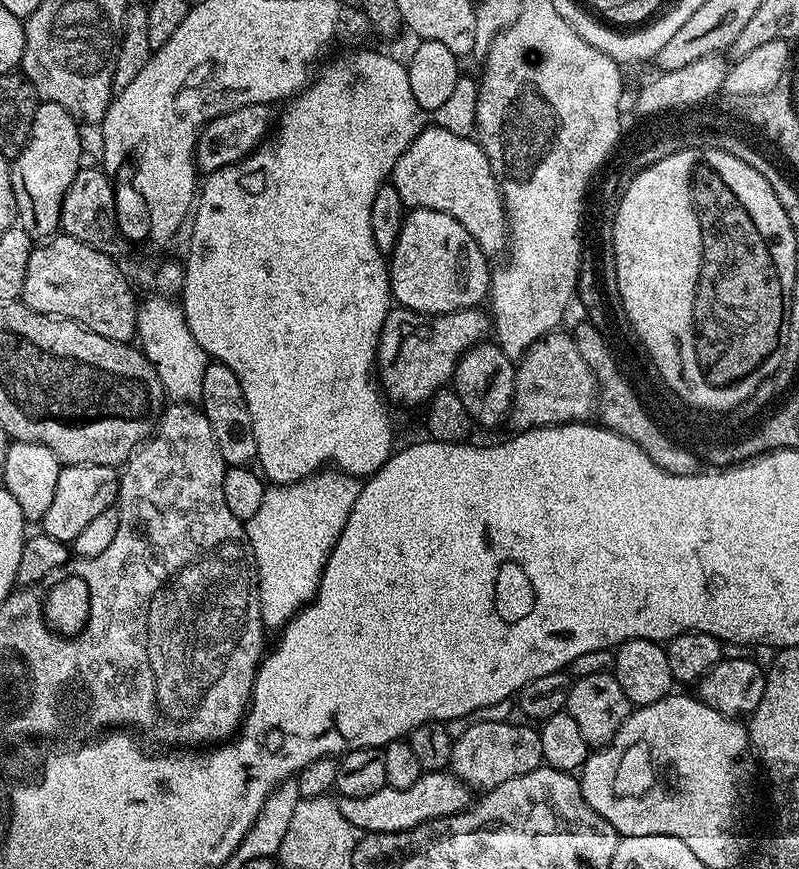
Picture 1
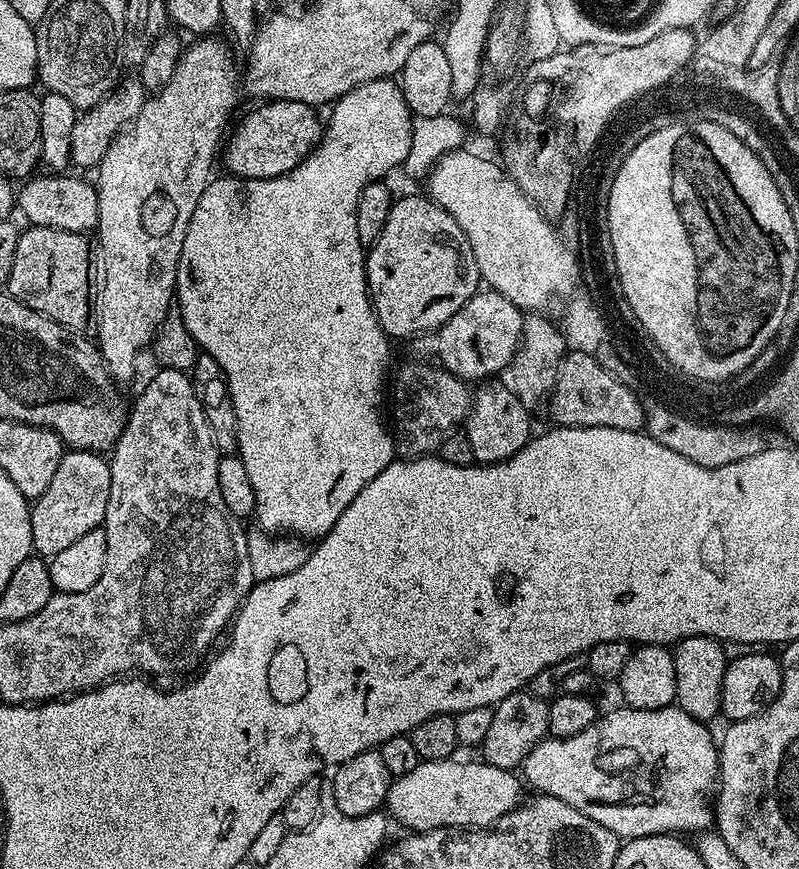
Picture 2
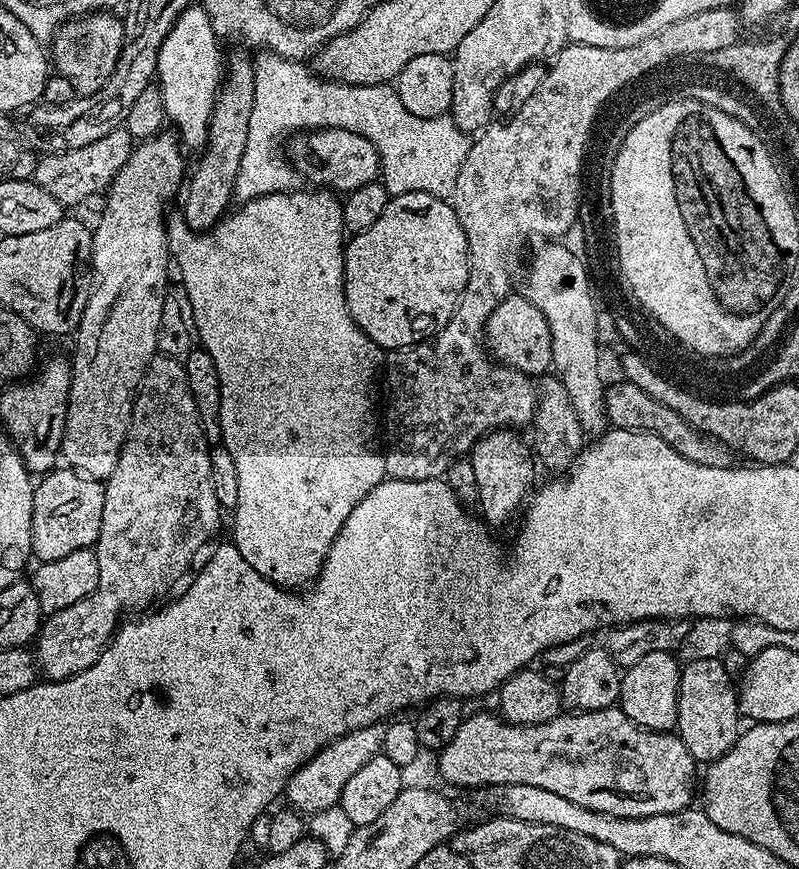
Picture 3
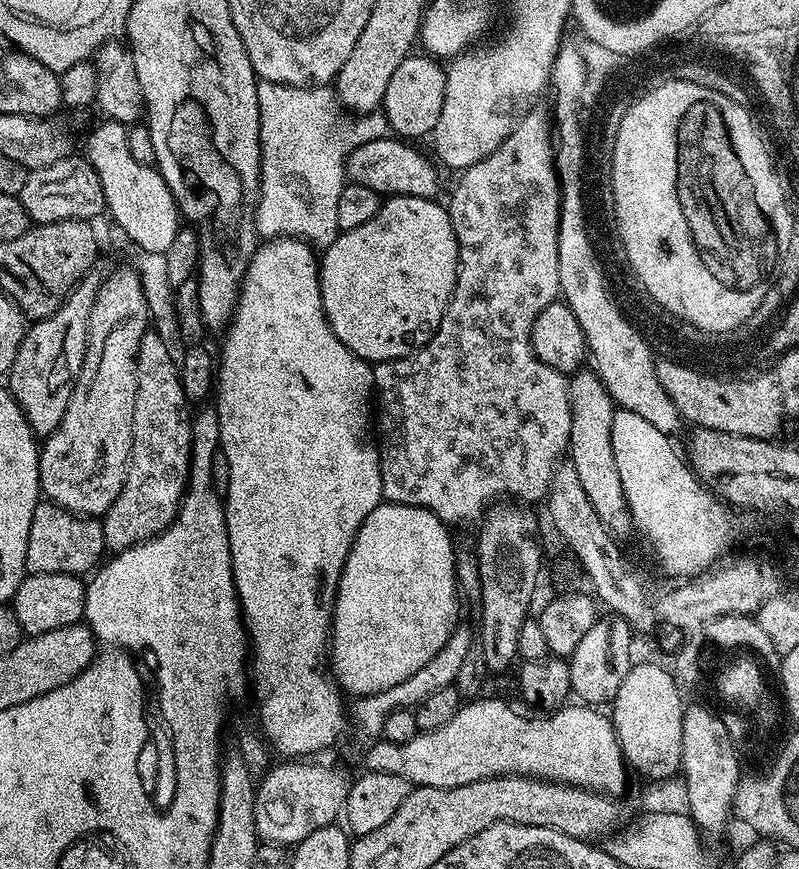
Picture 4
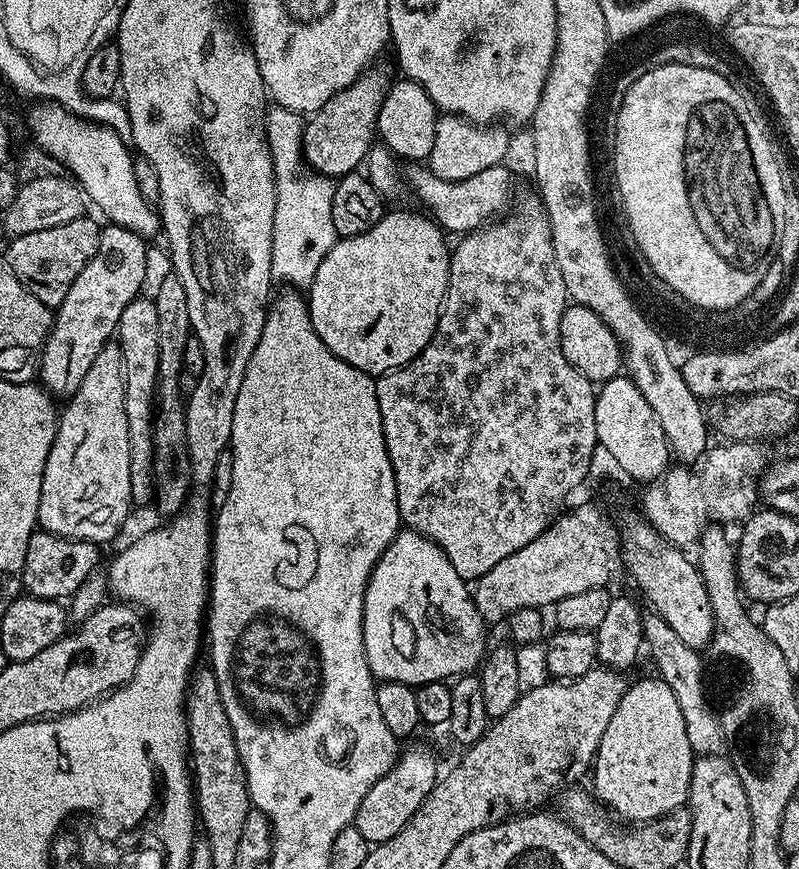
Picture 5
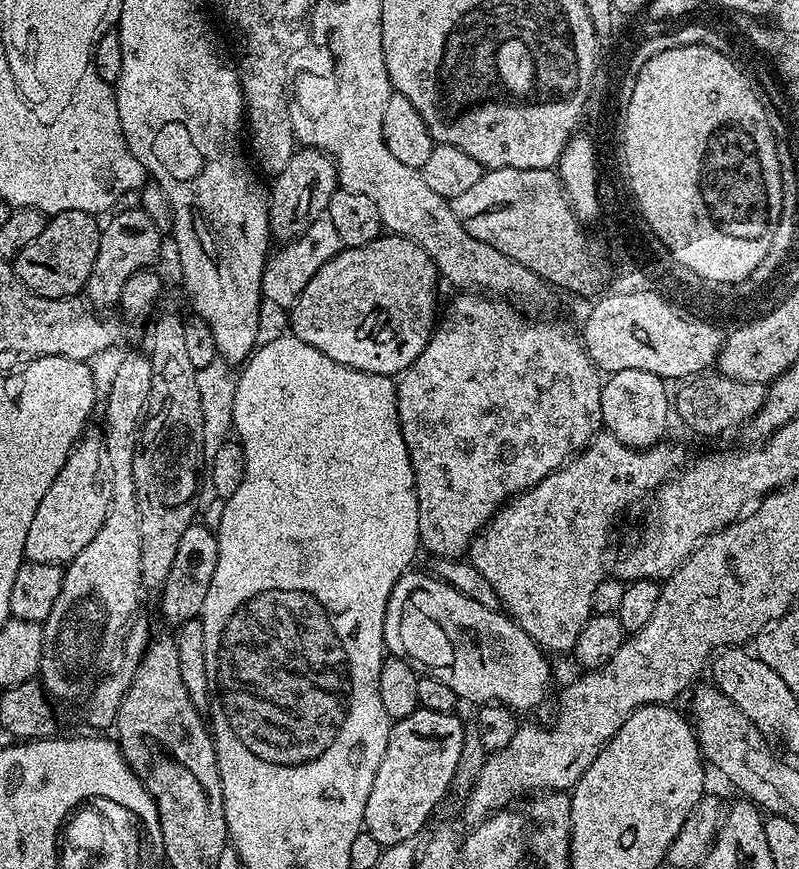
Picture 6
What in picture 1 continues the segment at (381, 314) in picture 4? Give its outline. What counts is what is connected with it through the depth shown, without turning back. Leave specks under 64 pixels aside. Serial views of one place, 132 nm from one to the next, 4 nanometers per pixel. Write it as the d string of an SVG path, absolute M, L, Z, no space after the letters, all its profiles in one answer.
M413 208L404 217L396 249L390 253L392 299L401 308L441 316L485 303L490 283L490 260L466 234L466 226L450 214Z

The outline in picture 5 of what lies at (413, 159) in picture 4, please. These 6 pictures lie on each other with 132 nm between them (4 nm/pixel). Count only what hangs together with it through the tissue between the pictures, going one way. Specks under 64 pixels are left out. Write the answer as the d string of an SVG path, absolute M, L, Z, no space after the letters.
M495 164L490 170L482 170L482 174L474 174L474 178L447 180L438 178L426 166L412 166L406 172L406 180L412 183L416 196L425 204L433 220L444 229L445 233L463 234L483 228L485 224L503 217L509 211L512 196L512 176L504 164Z

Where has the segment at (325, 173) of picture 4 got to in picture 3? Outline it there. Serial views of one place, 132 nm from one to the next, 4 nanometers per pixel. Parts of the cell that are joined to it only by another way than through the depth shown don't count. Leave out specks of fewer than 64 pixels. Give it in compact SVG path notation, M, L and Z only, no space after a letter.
M267 50L257 51L252 65L254 66L254 111L250 114L250 130L246 134L246 154L242 154L242 166L238 166L238 178L234 186L234 197L237 201L253 200L259 196L274 194L275 192L293 191L297 187L296 180L298 181L298 173L286 159L285 153L282 151L282 141L285 139L284 132L288 132L287 134L295 134L301 130L315 130L318 128L341 128L342 130L350 130L354 134L362 134L362 138L369 140L380 155L382 161L382 180L388 189L389 197L410 194L411 192L434 194L434 198L438 198L439 200L448 200L451 197L452 191L454 190L454 182L458 182L458 170L462 170L462 162L466 162L466 154L468 153L470 143L469 133L463 132L453 122L451 115L445 114L435 116L434 118L418 118L418 114L410 114L410 110L406 110L406 106L402 106L402 98L397 94L395 87L391 83L340 84L336 80L324 79L323 76L313 71L309 65L308 69L306 66L307 63L299 60L288 60L285 56L279 56Z

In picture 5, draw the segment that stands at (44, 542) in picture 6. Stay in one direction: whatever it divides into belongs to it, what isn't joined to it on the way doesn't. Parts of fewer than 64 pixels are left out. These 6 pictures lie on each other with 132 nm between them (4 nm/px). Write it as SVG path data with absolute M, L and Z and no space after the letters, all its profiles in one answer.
M110 342L100 351L94 366L86 370L82 386L65 404L46 458L36 518L45 532L104 546L119 534L119 524L134 505L130 486L132 439L124 409L124 358L119 343Z

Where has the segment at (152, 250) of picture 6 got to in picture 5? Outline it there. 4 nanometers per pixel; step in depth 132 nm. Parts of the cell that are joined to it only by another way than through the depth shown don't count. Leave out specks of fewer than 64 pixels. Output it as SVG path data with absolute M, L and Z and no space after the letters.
M109 223L101 227L98 250L94 258L86 262L82 274L74 278L74 286L70 286L70 294L66 294L60 307L55 309L52 332L48 335L48 341L44 343L44 351L40 353L38 380L53 397L67 398L74 395L78 386L82 386L82 378L86 378L86 370L94 366L94 358L117 335L122 310L126 310L128 303L141 295L140 287L148 276L147 246L149 245L142 236L125 225Z

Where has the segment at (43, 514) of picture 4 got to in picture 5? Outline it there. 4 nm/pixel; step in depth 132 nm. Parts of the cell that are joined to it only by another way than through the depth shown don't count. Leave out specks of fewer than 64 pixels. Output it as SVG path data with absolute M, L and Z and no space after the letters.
M43 530L33 532L26 546L26 562L22 577L22 588L29 596L43 600L63 601L76 595L89 576L97 571L101 549L85 540L71 540L65 536L55 536Z

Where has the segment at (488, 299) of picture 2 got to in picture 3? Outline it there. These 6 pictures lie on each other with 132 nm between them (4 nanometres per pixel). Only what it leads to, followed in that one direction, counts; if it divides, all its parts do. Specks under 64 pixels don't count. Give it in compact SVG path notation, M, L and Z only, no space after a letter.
M510 294L494 309L484 323L484 342L491 359L527 376L540 378L552 368L552 339L546 314L523 294Z

